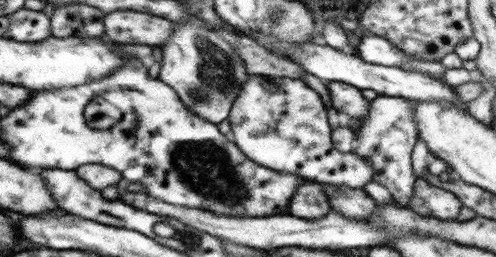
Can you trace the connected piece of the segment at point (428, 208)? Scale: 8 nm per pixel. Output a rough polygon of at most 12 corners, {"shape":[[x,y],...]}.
{"shape":[[426,179],[415,181],[409,208],[424,217],[452,221],[462,202]]}

